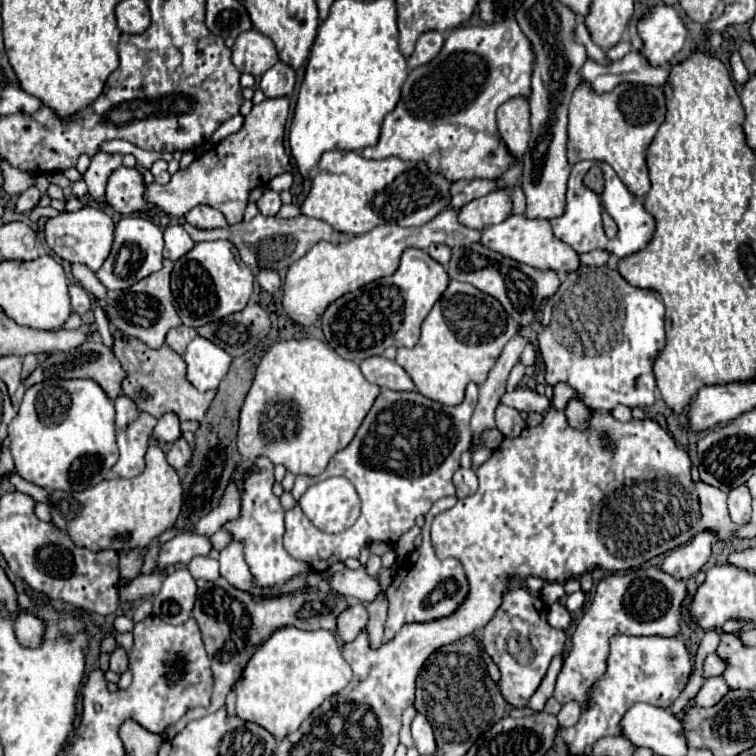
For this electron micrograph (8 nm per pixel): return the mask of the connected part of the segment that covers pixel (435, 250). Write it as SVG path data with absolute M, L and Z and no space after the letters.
M432 244L432 246L428 248L428 254L430 254L438 264L442 264L442 266L446 266L446 264L450 262L450 248L444 246L444 244Z

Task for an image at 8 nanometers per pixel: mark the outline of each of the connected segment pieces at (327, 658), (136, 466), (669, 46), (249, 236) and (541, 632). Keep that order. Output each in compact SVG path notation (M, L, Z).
M286 626L286 628L276 630L262 646L258 646L254 656L246 664L242 678L234 686L234 690L238 694L236 712L242 720L250 720L250 722L256 722L262 728L266 728L270 734L276 736L276 740L284 740L288 734L296 732L300 728L300 724L326 698L338 694L350 682L350 678L352 678L350 664L342 658L338 640L332 632L328 632L328 630L308 632L308 630L298 630L298 628L292 628L292 626Z
M142 412L138 420L128 424L126 430L118 432L118 448L120 448L120 458L116 466L112 468L114 474L122 478L134 478L144 470L144 454L150 444L152 430L156 426L156 418Z
M654 6L638 22L638 34L644 40L642 54L652 66L668 66L682 50L688 30L674 6Z
M258 214L250 222L242 220L234 226L226 226L226 228L218 228L218 230L202 230L202 228L190 226L188 222L182 222L182 228L192 236L194 242L220 240L220 238L230 240L238 248L240 258L248 266L270 268L270 270L276 270L280 274L284 274L288 270L288 266L292 262L296 262L298 258L302 258L316 242L330 240L332 244L338 244L342 240L342 234L332 230L330 224L326 224L318 218L310 218L310 216L294 216L294 218L288 218L288 220L282 220L282 218L268 218L268 216Z
M512 588L504 594L502 606L484 628L484 642L486 648L492 648L492 644L494 648L498 648L498 668L502 674L500 692L516 708L528 704L530 696L544 680L552 658L566 654L566 634L562 630L556 632L548 626L546 604L540 598L534 598L526 588Z

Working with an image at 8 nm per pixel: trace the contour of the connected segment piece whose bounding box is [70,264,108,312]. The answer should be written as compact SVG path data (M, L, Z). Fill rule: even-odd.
M70 264L70 270L72 270L72 276L74 276L76 284L80 284L94 298L98 298L100 308L106 312L106 306L108 306L108 302L106 302L106 286L98 280L98 276L84 264Z

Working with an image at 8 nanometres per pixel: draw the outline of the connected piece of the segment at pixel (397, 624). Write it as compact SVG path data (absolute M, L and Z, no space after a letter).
M448 496L438 500L430 512L426 514L426 524L422 526L422 544L408 556L404 564L398 566L394 580L390 588L386 590L388 596L388 620L386 620L386 632L384 632L384 642L392 640L398 630L404 624L410 622L432 622L438 618L448 618L458 610L458 606L466 600L468 594L468 582L466 582L466 572L462 570L462 564L456 558L446 558L438 560L434 554L434 548L430 544L430 524L436 514L452 508L456 504L456 496Z

